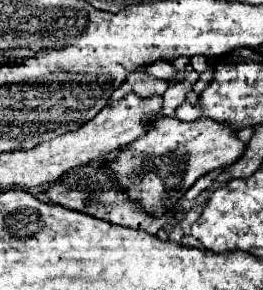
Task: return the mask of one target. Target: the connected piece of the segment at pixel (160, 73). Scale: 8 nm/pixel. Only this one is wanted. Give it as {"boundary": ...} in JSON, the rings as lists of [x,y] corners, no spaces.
{"boundary":[[[169,61],[151,63],[151,67],[141,67],[141,71],[147,73],[147,75],[153,75],[157,79],[165,79],[165,81],[169,81],[169,79],[175,77],[175,69],[173,69],[173,65]]]}

